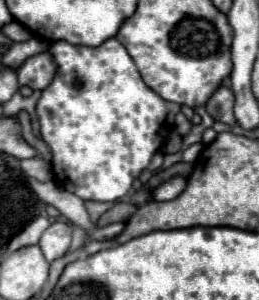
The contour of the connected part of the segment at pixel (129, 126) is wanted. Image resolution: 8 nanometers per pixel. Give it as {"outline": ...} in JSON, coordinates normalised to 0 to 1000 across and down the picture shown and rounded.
{"outline":[[[413,130],[375,163],[212,137],[189,157],[189,183],[220,210],[220,237],[197,283],[166,297],[135,377],[158,463],[197,503],[212,603],[320,670],[452,670],[490,650],[537,577],[568,563],[583,523],[629,477],[629,443],[699,370],[699,350],[637,337],[560,283],[521,203],[452,130]]]}

